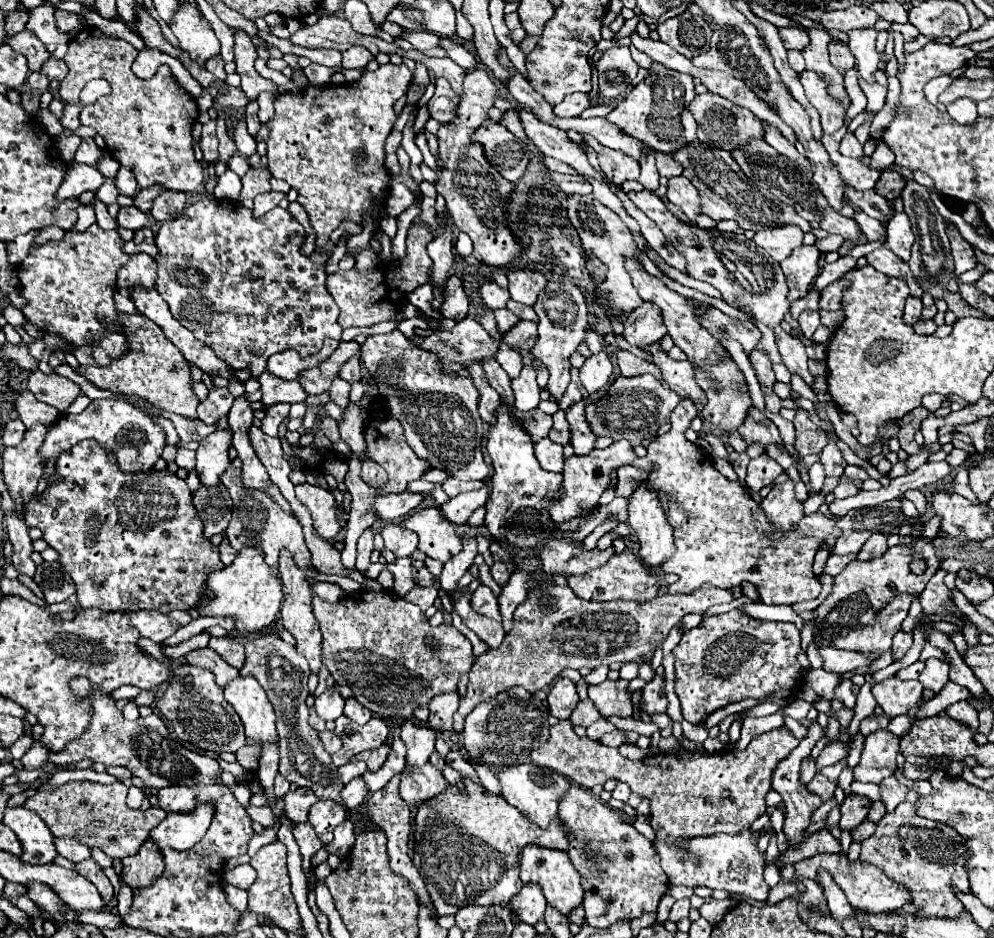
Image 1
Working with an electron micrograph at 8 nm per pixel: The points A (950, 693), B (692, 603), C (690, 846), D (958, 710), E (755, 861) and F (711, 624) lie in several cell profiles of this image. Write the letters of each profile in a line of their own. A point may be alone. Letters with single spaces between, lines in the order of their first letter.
A
B
C E
D
F

